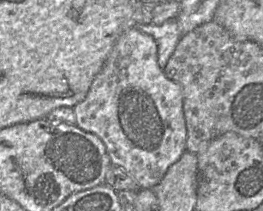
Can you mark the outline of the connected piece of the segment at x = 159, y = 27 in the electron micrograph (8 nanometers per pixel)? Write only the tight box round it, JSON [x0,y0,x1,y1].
[136,20,182,70]

